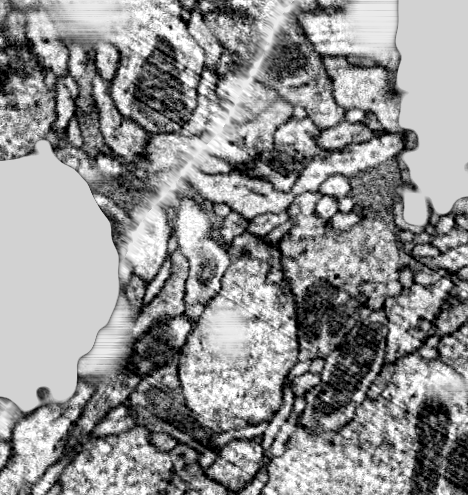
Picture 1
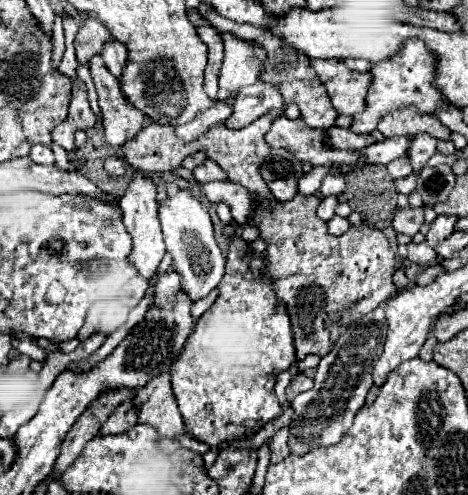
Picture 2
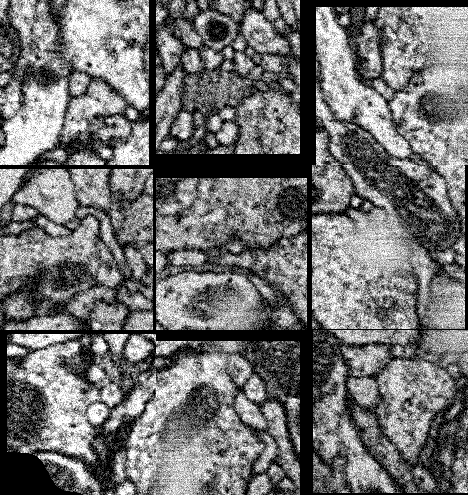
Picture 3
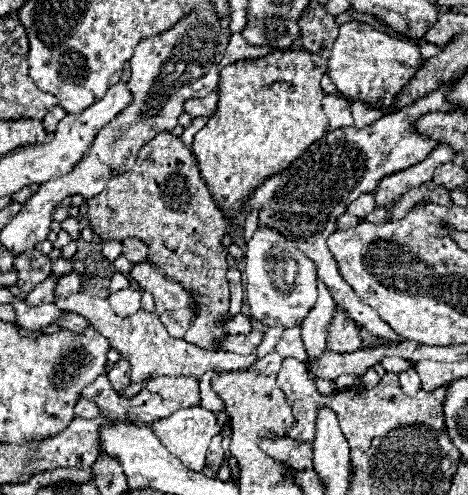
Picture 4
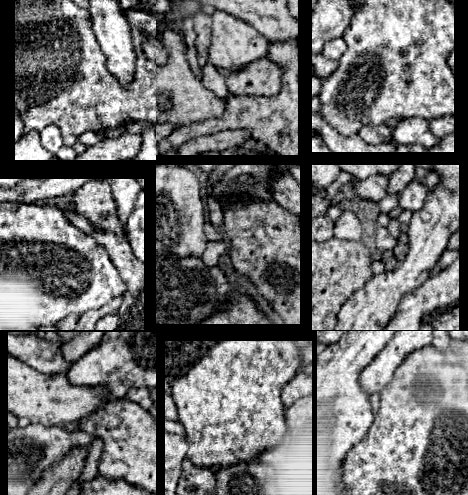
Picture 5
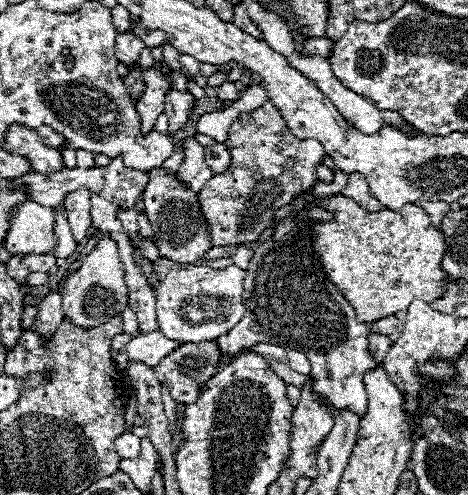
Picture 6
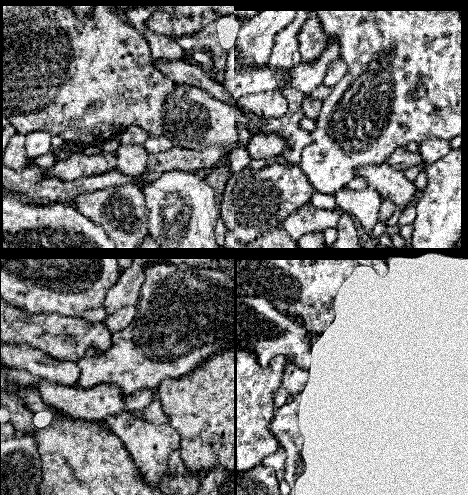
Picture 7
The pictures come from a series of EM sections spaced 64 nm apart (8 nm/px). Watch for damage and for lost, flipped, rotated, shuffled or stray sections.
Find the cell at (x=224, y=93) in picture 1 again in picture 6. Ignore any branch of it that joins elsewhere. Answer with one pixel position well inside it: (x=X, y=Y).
(x=31, y=230)

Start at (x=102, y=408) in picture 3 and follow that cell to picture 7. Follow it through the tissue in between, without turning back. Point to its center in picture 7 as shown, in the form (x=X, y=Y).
(x=37, y=143)

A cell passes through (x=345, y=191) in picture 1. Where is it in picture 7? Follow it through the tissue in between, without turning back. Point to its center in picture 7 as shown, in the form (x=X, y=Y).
(x=408, y=52)

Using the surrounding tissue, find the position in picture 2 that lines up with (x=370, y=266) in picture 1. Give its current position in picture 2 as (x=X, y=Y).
(x=366, y=271)

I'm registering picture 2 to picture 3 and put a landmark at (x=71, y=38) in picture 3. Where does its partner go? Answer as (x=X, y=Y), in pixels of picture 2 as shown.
(x=396, y=43)

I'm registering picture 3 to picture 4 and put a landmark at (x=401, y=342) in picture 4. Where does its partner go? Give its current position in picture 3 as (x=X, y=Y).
(x=132, y=409)

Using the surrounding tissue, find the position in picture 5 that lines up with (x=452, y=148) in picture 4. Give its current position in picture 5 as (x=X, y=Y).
(x=44, y=385)

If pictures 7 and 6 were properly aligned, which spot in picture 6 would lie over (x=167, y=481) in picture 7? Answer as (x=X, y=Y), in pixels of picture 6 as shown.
(x=457, y=315)

